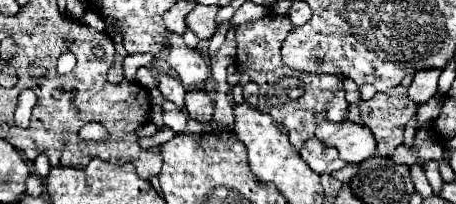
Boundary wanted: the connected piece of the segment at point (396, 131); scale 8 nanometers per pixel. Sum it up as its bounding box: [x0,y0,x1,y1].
[359,86,417,156]

